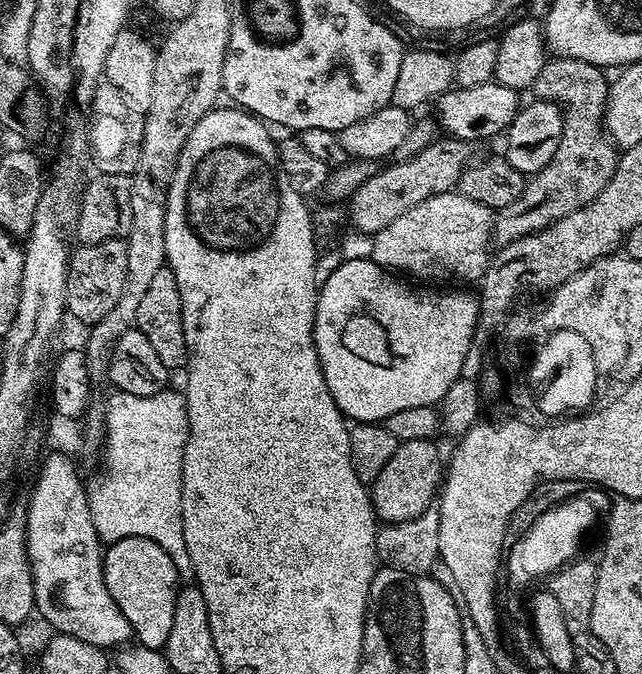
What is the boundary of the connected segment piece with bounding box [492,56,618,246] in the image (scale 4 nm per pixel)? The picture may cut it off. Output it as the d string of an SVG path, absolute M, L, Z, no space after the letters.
M569 56L549 59L542 66L542 70L538 70L538 78L534 78L530 89L531 95L535 99L548 100L551 104L560 105L564 114L562 138L552 161L525 183L518 199L510 202L510 206L499 209L495 213L492 221L492 239L497 245L503 246L523 236L529 236L532 232L550 226L558 218L566 218L570 214L574 214L574 210L578 210L594 198L598 198L598 194L602 194L606 182L610 182L616 169L618 149L602 127L604 104L608 101L610 87L609 81L607 79L604 81L604 76L605 73L598 66Z

